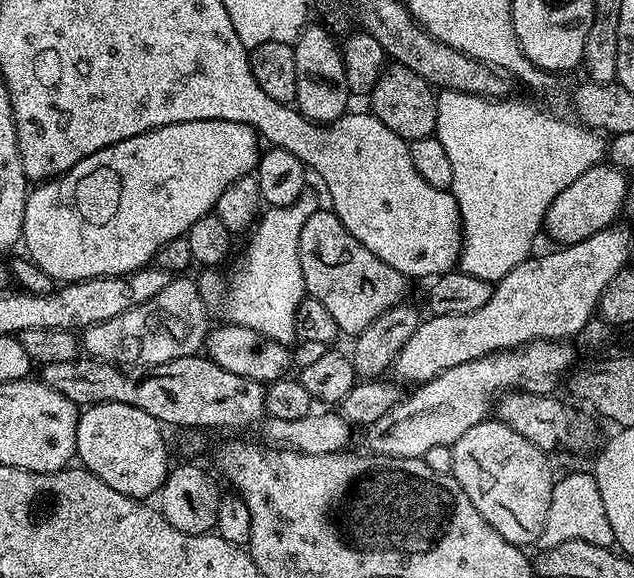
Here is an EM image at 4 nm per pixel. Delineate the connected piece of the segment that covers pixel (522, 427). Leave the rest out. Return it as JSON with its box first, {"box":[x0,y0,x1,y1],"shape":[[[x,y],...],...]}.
{"box":[496,392,599,454],"shape":[[[504,392],[496,401],[496,419],[507,424],[516,434],[524,434],[528,442],[547,454],[554,454],[557,448],[563,448],[566,452],[586,452],[594,443],[597,445],[599,440],[598,432],[594,429],[595,417],[589,411],[573,403],[565,404],[556,397],[554,394],[541,396],[531,392]]]}

